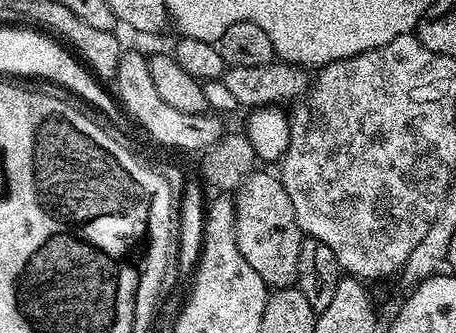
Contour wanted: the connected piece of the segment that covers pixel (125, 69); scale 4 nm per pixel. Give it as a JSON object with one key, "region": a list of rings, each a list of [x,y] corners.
{"region":[[[125,51],[118,62],[118,70],[114,81],[114,92],[125,112],[135,123],[144,121],[160,140],[171,144],[184,144],[185,147],[195,147],[200,144],[218,143],[225,135],[226,128],[220,125],[221,117],[216,114],[182,114],[174,110],[174,106],[166,106],[162,98],[158,98],[158,89],[150,79],[148,56],[140,52]]]}

